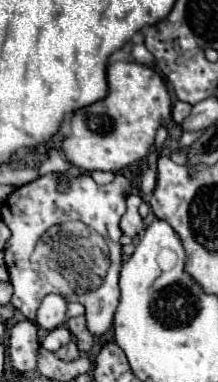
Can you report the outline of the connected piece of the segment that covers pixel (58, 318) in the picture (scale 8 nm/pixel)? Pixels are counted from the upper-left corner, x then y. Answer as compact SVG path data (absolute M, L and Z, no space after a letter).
M48 294L36 314L36 324L44 330L54 330L62 324L66 324L66 310L68 310L68 302L58 296L58 294Z

